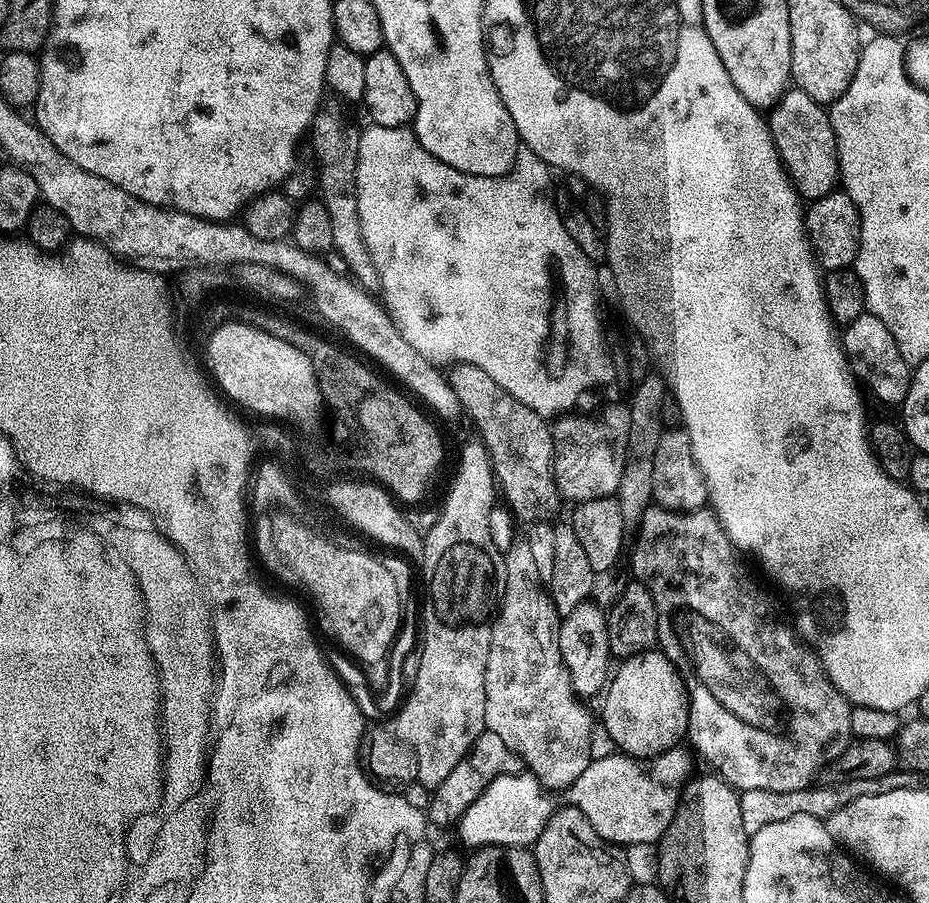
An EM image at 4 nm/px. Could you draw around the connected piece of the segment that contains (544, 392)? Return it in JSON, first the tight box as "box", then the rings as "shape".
{"box":[356,124,615,418],"shape":[[[372,124],[360,132],[358,142],[356,185],[362,238],[366,238],[374,266],[378,266],[383,303],[394,317],[402,338],[406,338],[406,342],[410,342],[410,346],[414,346],[418,354],[433,362],[442,360],[445,364],[469,364],[478,366],[478,370],[486,370],[486,374],[490,374],[490,378],[494,378],[494,382],[498,382],[498,386],[502,386],[506,394],[518,398],[522,406],[530,406],[530,410],[545,418],[559,418],[571,413],[582,390],[599,389],[600,384],[611,385],[615,378],[612,353],[609,346],[604,345],[604,328],[600,325],[600,308],[596,305],[596,272],[592,269],[595,267],[593,261],[582,254],[578,242],[570,238],[570,233],[566,231],[566,226],[554,207],[552,175],[553,169],[546,166],[544,160],[538,158],[538,154],[525,147],[521,147],[514,166],[504,176],[475,176],[454,170],[454,166],[446,166],[446,162],[438,162],[438,158],[431,156],[418,142],[411,127],[391,128]]]}

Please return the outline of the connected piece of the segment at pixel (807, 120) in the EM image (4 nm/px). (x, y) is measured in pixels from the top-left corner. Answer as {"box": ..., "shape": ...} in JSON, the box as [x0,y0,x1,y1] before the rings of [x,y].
{"box":[767,86,840,202],"shape":[[[792,86],[777,104],[772,105],[767,121],[784,171],[792,179],[797,194],[808,202],[830,194],[838,184],[840,163],[836,153],[836,135],[825,105],[814,102],[810,94]]]}

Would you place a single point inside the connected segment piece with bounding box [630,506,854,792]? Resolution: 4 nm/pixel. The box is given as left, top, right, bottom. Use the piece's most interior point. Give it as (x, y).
(762, 711)

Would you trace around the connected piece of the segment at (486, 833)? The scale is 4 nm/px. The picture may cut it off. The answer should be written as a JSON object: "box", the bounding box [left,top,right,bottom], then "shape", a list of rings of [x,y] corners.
{"box":[458,770,556,850],"shape":[[[525,770],[516,776],[499,776],[482,790],[482,794],[462,813],[458,821],[460,840],[468,850],[481,848],[519,848],[535,845],[546,822],[556,811],[553,793],[545,790],[538,778]]]}

